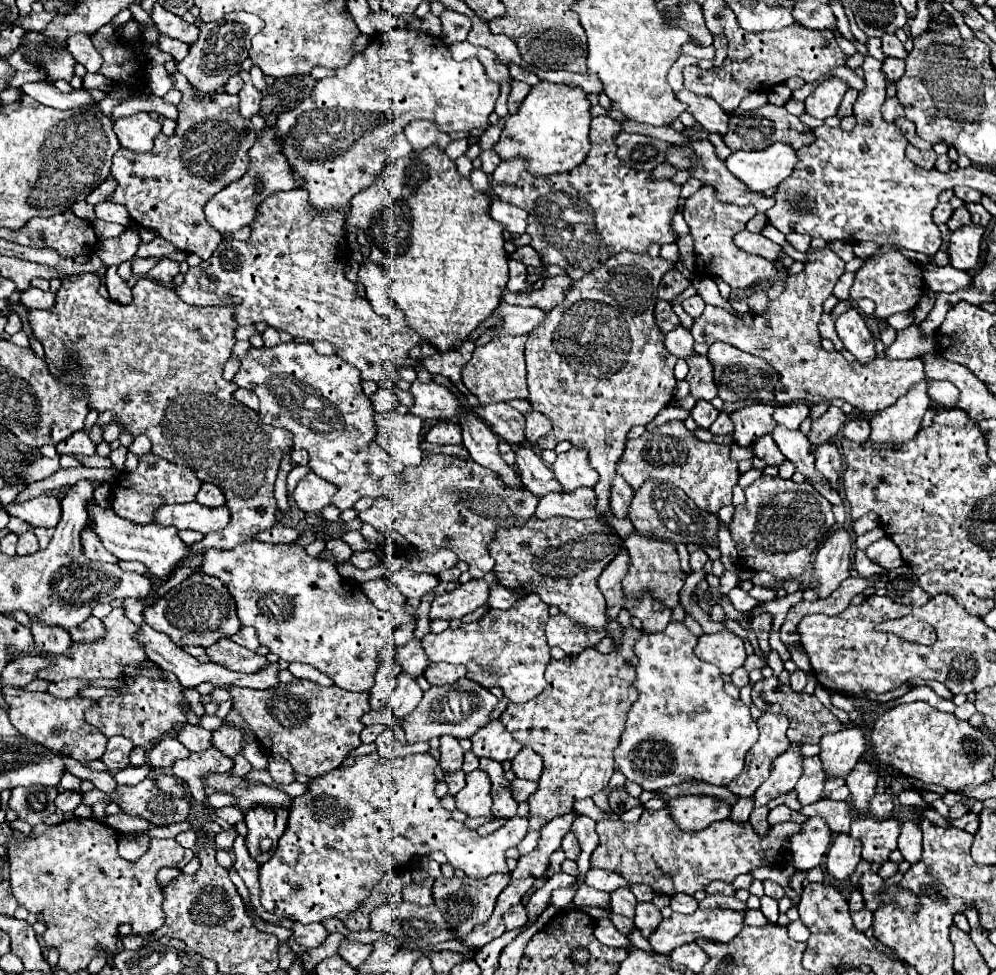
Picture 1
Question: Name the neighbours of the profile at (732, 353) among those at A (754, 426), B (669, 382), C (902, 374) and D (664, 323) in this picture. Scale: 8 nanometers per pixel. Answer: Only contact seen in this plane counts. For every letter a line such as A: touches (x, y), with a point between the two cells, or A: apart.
A: touches (764, 402)
B: apart
C: touches (754, 355)
D: apart

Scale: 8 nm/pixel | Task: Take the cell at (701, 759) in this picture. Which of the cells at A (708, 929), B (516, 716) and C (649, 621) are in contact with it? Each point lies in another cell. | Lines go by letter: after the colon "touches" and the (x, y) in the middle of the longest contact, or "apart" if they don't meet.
A: apart
B: touches (636, 697)
C: touches (658, 631)

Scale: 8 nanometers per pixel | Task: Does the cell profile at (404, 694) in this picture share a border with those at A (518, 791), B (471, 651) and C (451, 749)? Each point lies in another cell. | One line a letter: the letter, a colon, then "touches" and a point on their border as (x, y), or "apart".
A: apart
B: apart
C: apart

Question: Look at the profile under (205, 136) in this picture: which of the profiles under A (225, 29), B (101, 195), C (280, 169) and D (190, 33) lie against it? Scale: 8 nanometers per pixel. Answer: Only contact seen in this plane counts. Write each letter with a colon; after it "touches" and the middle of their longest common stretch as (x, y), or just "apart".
A: touches (192, 87)
B: touches (116, 185)
C: touches (225, 187)
D: apart

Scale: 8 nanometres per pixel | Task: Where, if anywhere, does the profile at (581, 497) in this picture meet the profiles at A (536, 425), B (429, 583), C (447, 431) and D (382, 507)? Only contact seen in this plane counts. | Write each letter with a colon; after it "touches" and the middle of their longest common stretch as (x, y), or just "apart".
A: apart
B: apart
C: apart
D: touches (536, 506)

